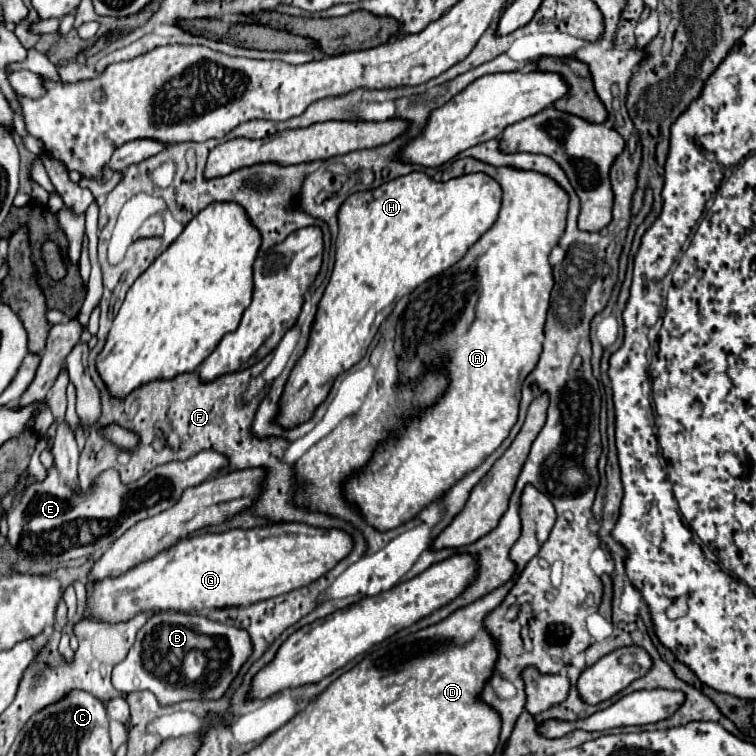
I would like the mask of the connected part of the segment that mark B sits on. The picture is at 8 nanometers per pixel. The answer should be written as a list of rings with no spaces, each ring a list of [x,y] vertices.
[[[156,612],[138,632],[136,642],[130,648],[126,660],[114,666],[112,684],[122,694],[132,690],[150,690],[156,694],[156,698],[160,698],[160,704],[176,704],[180,700],[194,698],[216,700],[228,690],[242,664],[248,660],[248,654],[252,654],[252,642],[246,630],[236,630],[234,626],[210,620],[206,616],[192,616],[182,612]]]

